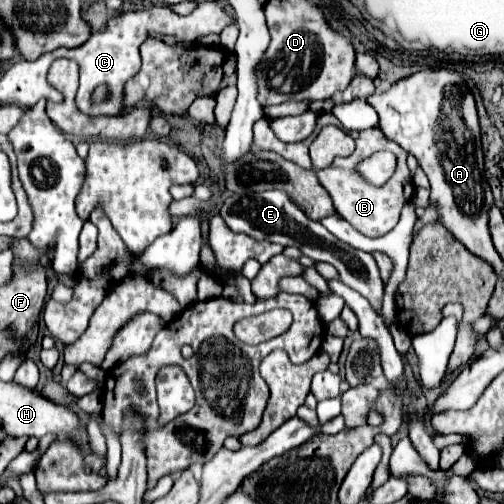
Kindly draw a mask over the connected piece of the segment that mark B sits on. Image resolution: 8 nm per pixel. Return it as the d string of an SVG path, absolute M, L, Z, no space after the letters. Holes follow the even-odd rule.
M369 128L369 130L361 130L361 132L349 132L349 136L353 136L353 140L357 144L353 156L337 158L337 166L331 166L331 170L317 172L317 178L319 178L321 186L331 194L335 210L339 212L341 218L345 218L363 236L379 238L379 236L385 236L389 230L395 228L395 224L399 222L401 208L413 198L413 192L415 192L411 172L407 168L407 152L399 144L387 140L385 134L379 128ZM377 150L391 150L397 156L395 172L383 186L371 186L355 170L355 166L361 160L375 154Z

